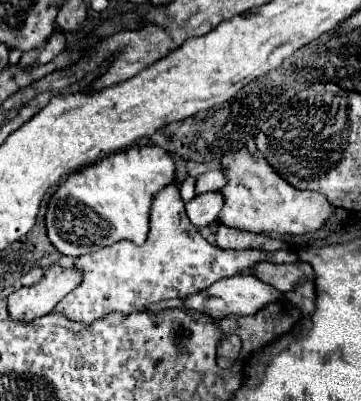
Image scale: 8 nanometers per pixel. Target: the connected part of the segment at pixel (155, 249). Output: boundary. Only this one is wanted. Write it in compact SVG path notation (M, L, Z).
M170 184L162 188L150 208L150 232L142 246L120 240L104 250L94 254L84 254L76 260L76 268L84 272L82 284L72 290L62 302L58 302L56 312L64 312L74 322L94 322L96 318L122 312L130 314L132 310L144 310L146 304L168 300L168 298L184 298L194 292L202 292L214 282L234 276L236 272L250 270L254 262L296 262L296 252L282 248L272 254L264 254L260 250L220 250L218 246L208 244L200 232L188 222L184 214L184 202L180 198L178 184Z

